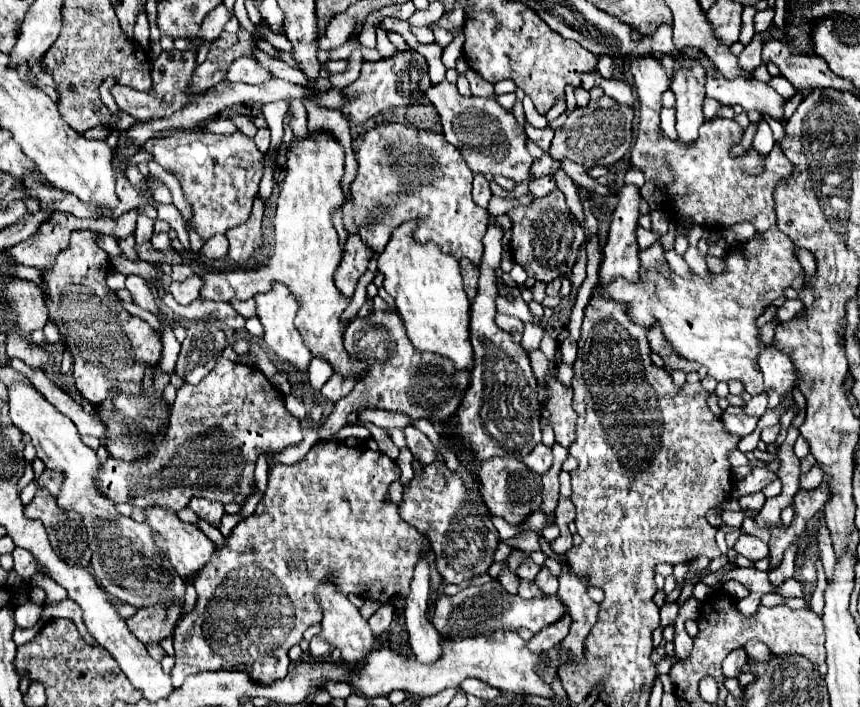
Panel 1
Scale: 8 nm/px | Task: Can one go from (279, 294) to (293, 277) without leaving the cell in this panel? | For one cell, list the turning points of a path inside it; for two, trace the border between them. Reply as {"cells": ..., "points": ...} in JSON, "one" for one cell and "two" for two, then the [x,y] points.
{"cells":"two","points":[[253,298],[258,293],[269,291],[274,281],[281,281],[283,284],[286,284],[298,302],[298,312],[294,323],[314,357]]}

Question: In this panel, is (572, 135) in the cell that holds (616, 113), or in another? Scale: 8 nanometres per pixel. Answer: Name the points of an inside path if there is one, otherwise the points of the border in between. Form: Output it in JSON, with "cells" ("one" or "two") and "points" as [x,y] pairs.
{"cells":"one","points":[[599,132]]}

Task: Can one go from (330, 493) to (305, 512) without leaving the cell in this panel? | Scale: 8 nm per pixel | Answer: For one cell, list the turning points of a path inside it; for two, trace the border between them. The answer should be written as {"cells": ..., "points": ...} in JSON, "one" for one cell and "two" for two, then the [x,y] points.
{"cells":"one","points":[[320,506]]}

